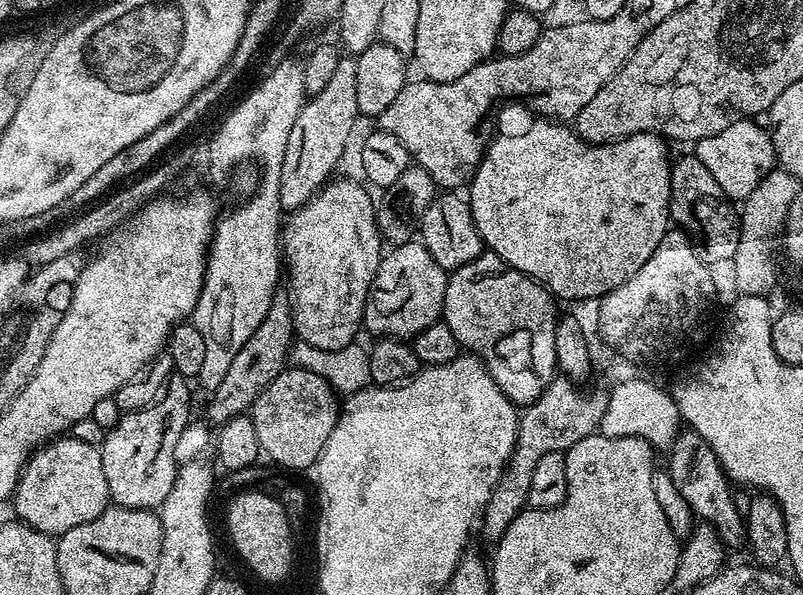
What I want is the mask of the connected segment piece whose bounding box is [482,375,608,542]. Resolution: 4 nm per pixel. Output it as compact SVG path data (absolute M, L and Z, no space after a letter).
M557 375L546 386L544 393L520 412L516 448L482 513L484 536L489 542L500 540L502 534L506 534L510 522L514 522L519 512L524 511L530 486L530 474L534 474L534 465L538 463L538 458L543 458L551 452L565 453L582 437L591 436L599 429L602 416L606 411L607 395L602 391L594 393L593 396L580 396L580 388L581 385L577 381L570 380L567 376Z

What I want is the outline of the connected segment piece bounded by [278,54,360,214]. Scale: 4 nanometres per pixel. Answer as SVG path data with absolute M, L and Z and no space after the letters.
M344 54L341 55L338 66L326 82L326 86L322 86L318 94L305 99L298 118L294 118L294 127L286 138L286 154L282 154L278 186L280 207L285 213L291 214L297 208L301 208L319 189L329 183L333 175L331 172L339 166L340 159L348 148L352 127L359 116L356 61L351 55Z

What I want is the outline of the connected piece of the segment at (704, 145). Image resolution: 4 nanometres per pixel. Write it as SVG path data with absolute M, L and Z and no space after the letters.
M750 118L732 123L718 134L697 141L694 154L714 175L721 193L736 202L744 201L756 188L762 174L771 171L776 164L771 133Z

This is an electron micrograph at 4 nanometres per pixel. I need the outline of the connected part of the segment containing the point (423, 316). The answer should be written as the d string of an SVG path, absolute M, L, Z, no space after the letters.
M419 242L397 244L388 251L381 255L380 265L372 279L372 285L364 303L362 324L365 329L369 328L374 334L373 337L376 338L411 338L443 317L449 273L442 266L438 266L434 258L430 258L430 250L426 250Z

